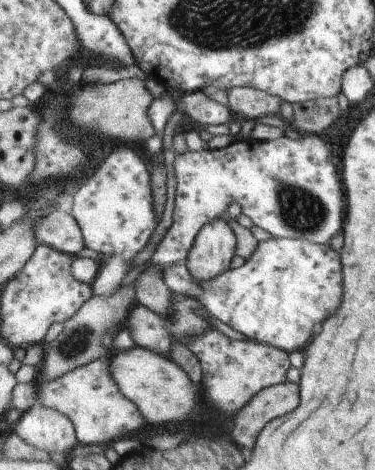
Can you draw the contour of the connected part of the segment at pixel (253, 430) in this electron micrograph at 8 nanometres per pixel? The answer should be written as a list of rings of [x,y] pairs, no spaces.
[[[282,383],[262,390],[234,417],[231,437],[238,445],[252,449],[260,431],[276,417],[294,411],[300,405],[300,387],[296,383]]]

